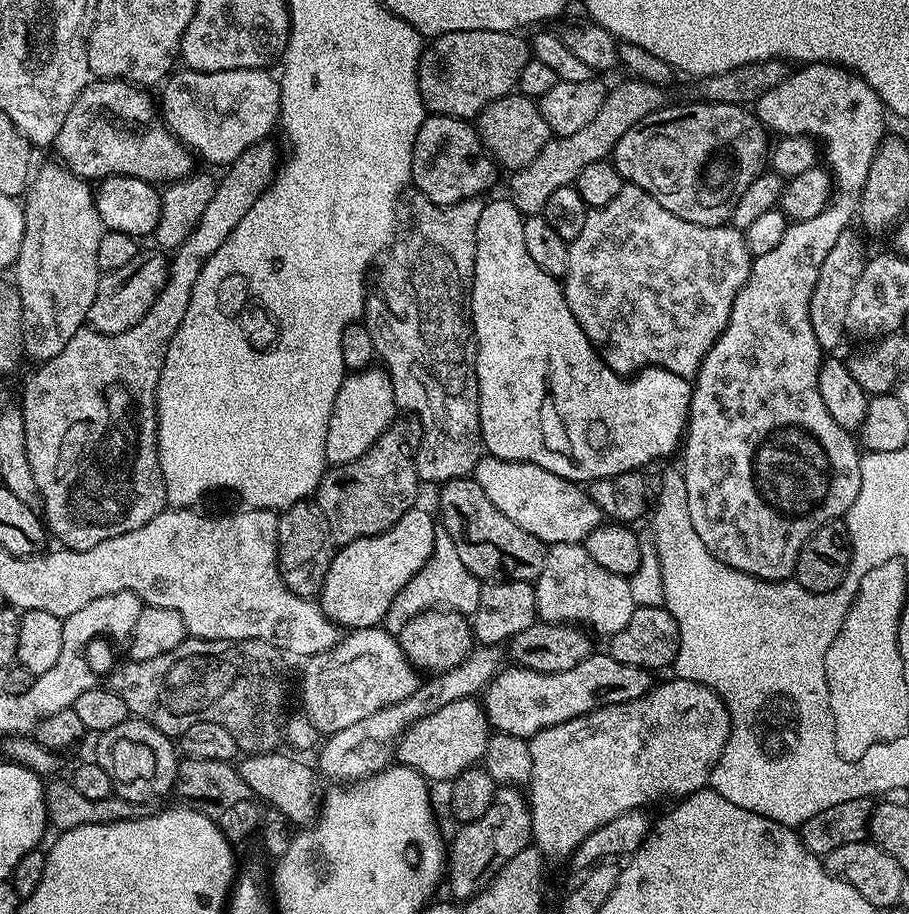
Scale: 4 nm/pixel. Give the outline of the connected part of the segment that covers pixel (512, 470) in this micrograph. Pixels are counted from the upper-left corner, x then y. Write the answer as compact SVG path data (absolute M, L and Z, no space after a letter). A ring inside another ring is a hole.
M484 456L476 464L472 476L490 502L506 518L517 522L522 530L526 530L545 545L581 543L590 531L603 523L603 512L581 485L564 480L560 475L544 470L537 464Z

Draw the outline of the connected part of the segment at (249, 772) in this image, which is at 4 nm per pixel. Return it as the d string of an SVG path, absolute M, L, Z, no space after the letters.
M284 750L254 752L245 755L243 759L238 764L240 776L258 801L263 802L268 808L272 807L269 809L280 813L293 825L296 823L296 826L306 826L317 819L318 805L322 800L322 788L316 785L317 773L314 768L312 773L311 766L300 761L303 759Z

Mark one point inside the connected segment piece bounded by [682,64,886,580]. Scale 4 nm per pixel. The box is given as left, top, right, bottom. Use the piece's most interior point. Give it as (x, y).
(765, 465)

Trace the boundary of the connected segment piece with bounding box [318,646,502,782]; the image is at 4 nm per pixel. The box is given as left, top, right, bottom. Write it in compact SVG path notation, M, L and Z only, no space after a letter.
M476 646L458 666L446 672L439 672L427 677L406 698L397 704L386 706L370 718L362 718L362 722L354 722L354 726L346 726L346 730L338 730L327 737L328 740L319 745L320 768L328 776L333 776L336 782L355 782L382 772L389 767L394 756L394 745L404 731L418 718L434 714L434 710L442 710L442 706L450 706L450 702L458 702L481 695L483 689L488 687L498 669L501 667L501 649L496 646Z

